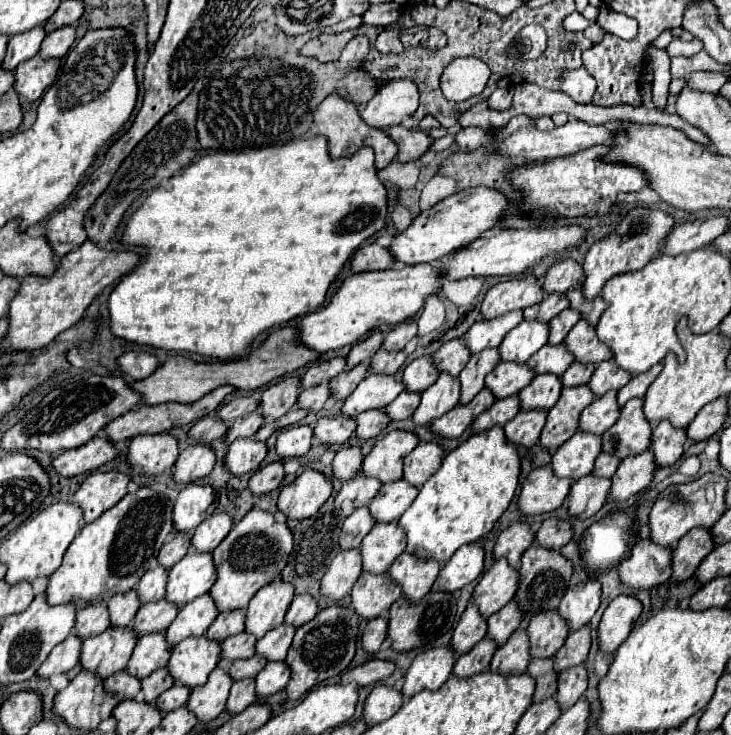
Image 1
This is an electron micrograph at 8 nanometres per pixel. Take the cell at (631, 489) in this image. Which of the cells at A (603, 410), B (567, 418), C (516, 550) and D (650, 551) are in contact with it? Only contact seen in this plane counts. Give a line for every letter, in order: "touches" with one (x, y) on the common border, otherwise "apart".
A: apart
B: apart
C: apart
D: apart

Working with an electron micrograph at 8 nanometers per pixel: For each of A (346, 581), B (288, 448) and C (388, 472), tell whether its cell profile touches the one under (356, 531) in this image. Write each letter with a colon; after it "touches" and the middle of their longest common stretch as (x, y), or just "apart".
A: touches (350, 548)
B: apart
C: apart

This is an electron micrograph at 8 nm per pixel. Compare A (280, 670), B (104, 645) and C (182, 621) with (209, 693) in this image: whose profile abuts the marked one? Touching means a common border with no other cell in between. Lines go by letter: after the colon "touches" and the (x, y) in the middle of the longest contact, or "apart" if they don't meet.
A: apart
B: apart
C: apart

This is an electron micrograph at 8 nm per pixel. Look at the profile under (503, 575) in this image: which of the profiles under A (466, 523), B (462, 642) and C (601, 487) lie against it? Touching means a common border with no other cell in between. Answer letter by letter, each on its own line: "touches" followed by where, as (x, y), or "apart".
A: apart
B: touches (478, 609)
C: apart

